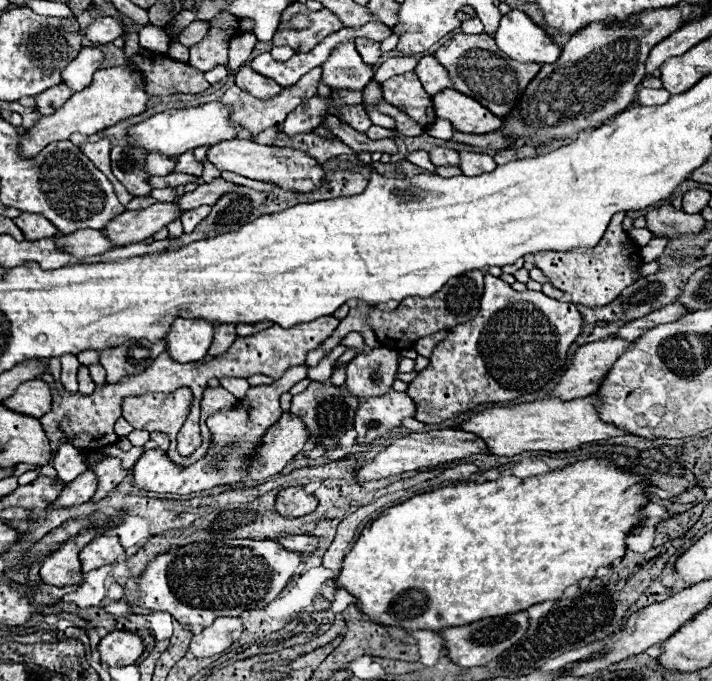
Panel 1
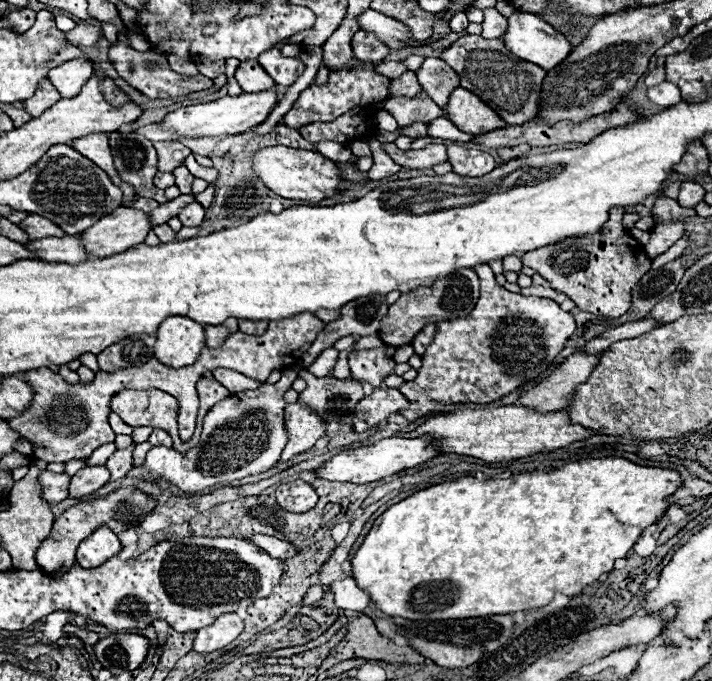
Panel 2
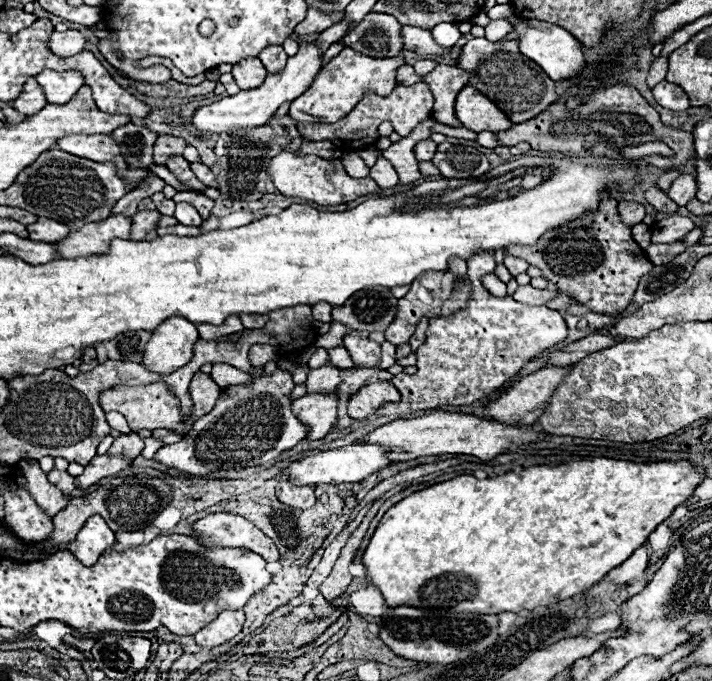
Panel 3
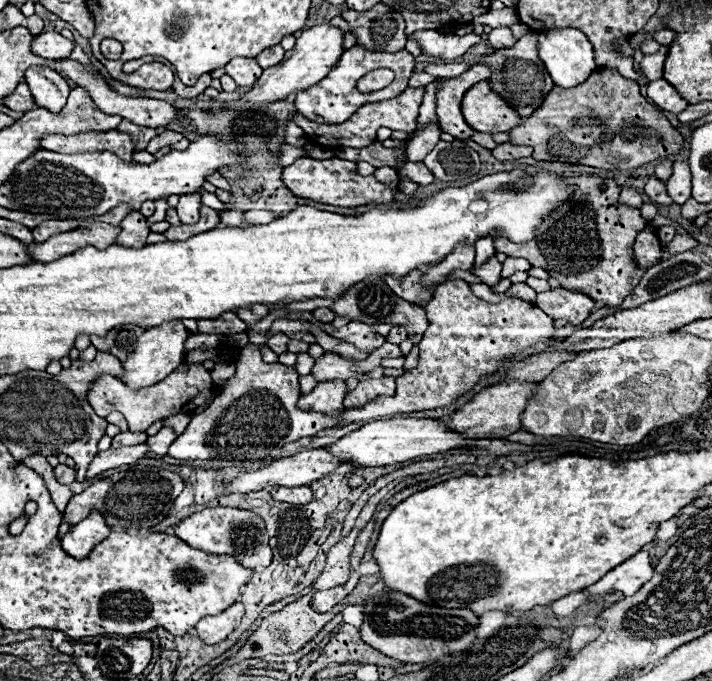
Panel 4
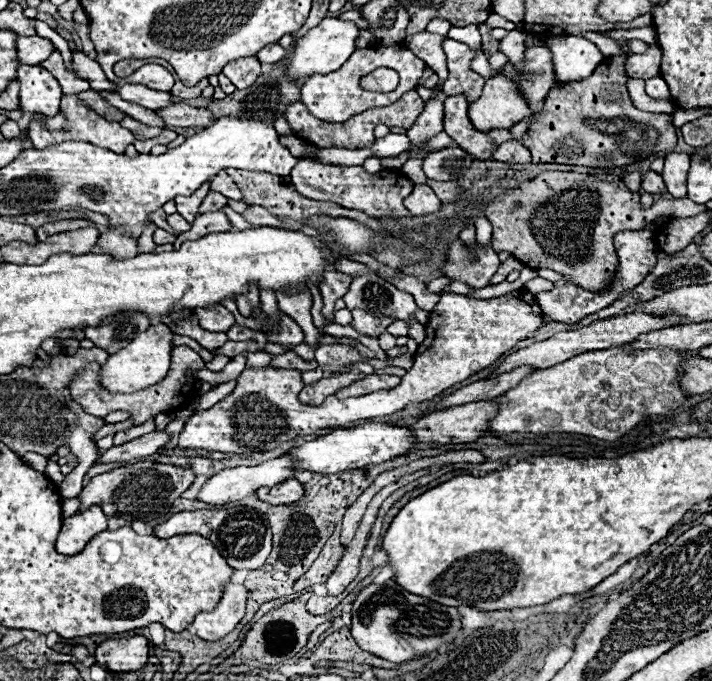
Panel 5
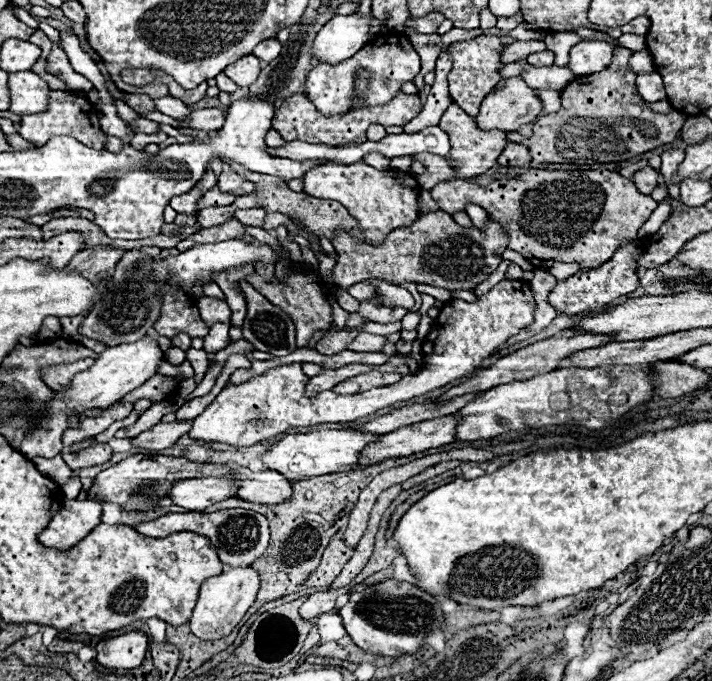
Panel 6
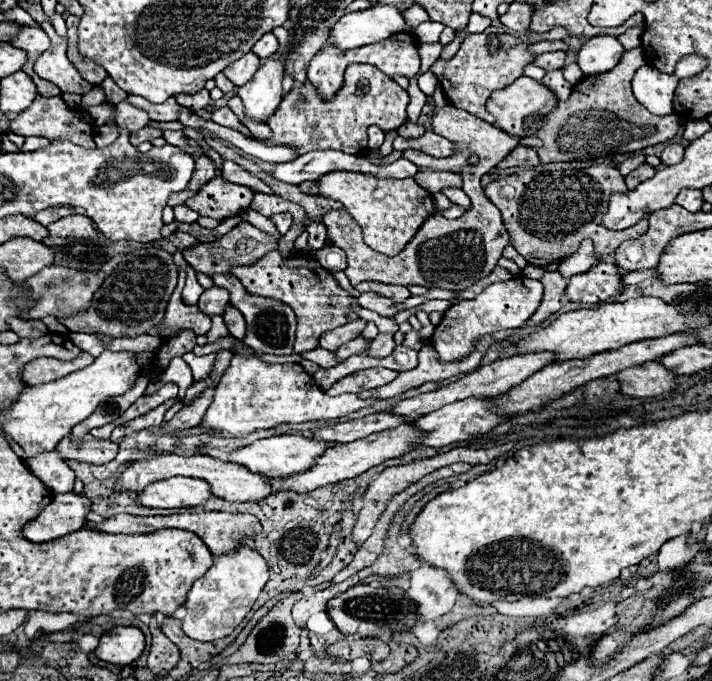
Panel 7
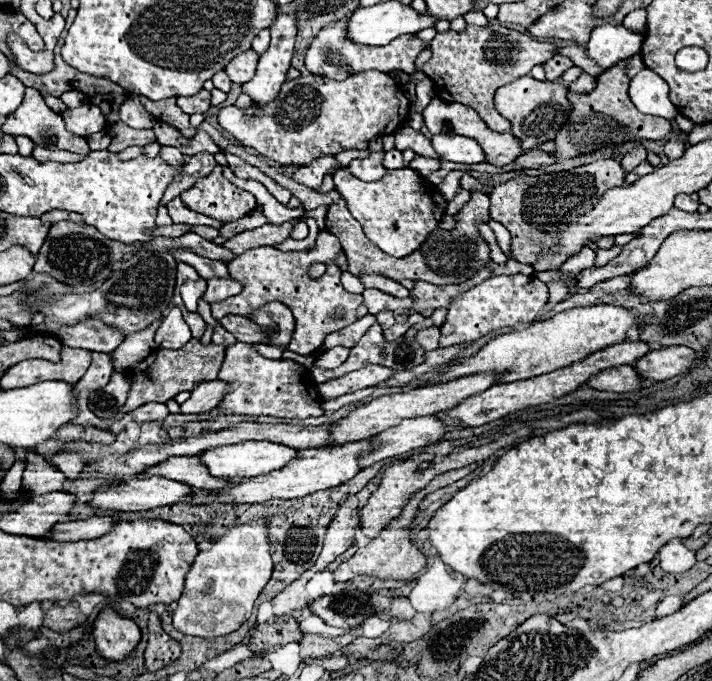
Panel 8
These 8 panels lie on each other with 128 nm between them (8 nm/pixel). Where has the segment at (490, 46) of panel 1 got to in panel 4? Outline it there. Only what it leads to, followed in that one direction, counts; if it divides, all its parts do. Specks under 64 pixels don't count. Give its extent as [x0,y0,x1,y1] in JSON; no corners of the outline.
[480,34,554,118]

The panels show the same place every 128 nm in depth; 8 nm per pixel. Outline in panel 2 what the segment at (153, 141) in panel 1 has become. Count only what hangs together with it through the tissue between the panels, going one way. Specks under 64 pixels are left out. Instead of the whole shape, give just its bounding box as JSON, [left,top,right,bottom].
[160,86,280,138]

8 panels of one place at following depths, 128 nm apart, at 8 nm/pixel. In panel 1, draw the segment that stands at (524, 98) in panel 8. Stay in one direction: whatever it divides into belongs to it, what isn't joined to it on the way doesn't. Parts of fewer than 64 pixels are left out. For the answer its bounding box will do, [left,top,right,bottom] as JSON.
[432,88,502,134]

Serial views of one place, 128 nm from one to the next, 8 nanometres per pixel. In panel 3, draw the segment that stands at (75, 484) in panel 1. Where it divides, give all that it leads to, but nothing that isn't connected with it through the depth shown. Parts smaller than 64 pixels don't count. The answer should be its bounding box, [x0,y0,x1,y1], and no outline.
[76,456,132,488]

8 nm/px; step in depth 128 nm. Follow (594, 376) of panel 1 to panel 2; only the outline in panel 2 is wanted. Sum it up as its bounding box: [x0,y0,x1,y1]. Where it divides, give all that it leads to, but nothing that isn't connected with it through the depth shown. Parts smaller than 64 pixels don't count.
[518,352,600,412]

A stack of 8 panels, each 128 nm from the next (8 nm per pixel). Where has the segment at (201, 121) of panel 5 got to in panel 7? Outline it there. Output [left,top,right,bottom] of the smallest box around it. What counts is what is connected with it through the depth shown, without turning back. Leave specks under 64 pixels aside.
[212,106,260,140]

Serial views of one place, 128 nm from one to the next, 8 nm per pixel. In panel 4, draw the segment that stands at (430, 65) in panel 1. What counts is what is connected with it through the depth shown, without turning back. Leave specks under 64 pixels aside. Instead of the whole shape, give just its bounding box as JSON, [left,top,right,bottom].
[436,64,492,140]

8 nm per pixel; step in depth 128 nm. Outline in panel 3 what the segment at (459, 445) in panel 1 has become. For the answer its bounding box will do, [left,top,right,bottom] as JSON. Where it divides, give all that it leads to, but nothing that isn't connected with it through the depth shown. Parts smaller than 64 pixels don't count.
[282,444,390,486]

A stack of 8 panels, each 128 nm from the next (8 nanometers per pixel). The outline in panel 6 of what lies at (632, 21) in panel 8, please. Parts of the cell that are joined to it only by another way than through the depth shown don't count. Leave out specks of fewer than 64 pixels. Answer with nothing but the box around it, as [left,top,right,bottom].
[618,34,646,52]

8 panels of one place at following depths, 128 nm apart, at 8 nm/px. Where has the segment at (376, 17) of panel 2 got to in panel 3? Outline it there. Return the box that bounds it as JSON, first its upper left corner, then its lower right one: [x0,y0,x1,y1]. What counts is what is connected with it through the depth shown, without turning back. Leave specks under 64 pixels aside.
[402,26,452,54]

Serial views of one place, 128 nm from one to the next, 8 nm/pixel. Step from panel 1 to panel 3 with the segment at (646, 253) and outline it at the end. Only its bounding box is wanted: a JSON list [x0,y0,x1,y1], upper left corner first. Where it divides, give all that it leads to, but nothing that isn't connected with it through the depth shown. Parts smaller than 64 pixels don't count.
[652,213,695,244]

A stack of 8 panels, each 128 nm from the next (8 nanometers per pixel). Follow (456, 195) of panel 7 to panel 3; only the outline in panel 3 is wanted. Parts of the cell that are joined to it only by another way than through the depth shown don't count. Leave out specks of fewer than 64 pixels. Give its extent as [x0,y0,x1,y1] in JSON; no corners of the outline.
[376,252,568,414]

